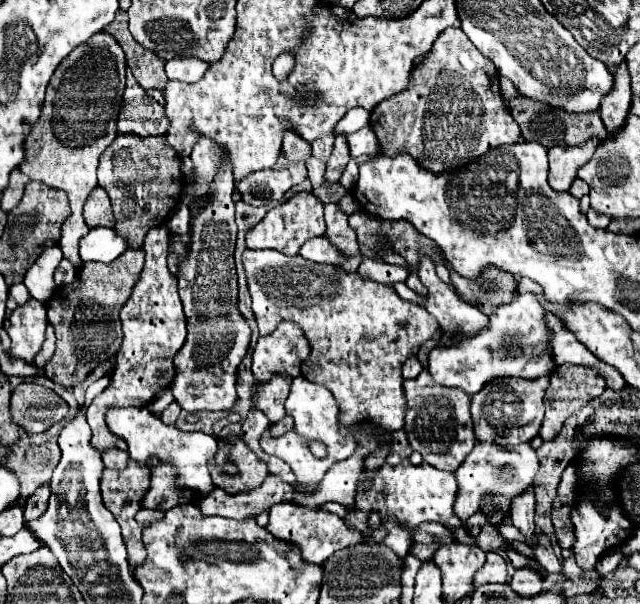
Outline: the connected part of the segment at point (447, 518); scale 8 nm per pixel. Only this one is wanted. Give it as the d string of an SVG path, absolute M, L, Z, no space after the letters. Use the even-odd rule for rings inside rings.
M398 446L386 458L386 462L390 466L384 464L380 470L376 470L376 478L374 478L372 492L362 492L362 500L356 500L354 508L344 518L352 528L362 530L368 536L370 532L366 530L366 522L368 522L370 510L378 510L380 514L384 514L382 528L374 530L374 534L368 536L366 542L368 544L370 542L386 544L386 546L390 546L402 558L410 552L410 546L412 546L412 528L416 528L420 522L450 524L454 528L458 528L462 524L460 518L456 518L456 514L452 512L454 500L456 500L456 476L452 472L440 472L438 468L432 468L430 464L412 466L406 460L410 456L410 452L412 450L408 446ZM378 476L380 476L380 480L378 480ZM400 522L404 522L406 528L402 528Z

